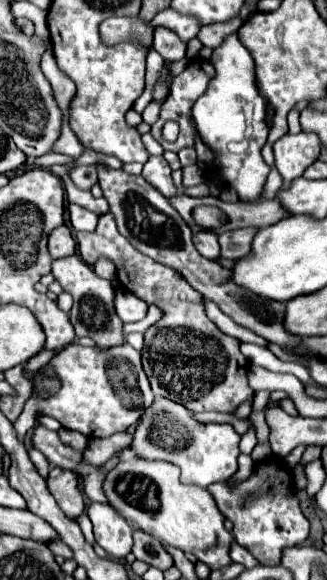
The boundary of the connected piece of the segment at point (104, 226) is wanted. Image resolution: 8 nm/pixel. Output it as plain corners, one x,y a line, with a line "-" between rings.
106,213
106,215
100,217
96,231
92,231
92,233
76,233
76,239
78,239
80,255
88,265
94,265
94,261
98,257
112,259
114,265
116,265
118,281
122,283
122,287
126,291
134,293
136,297
144,299
146,303
158,305
164,311
164,317
144,333
144,349
142,349
142,365
144,365
144,371
146,371
146,375
150,379
150,385
152,385
152,391
154,391
156,397
166,397
170,401
176,401
176,403
188,407
192,413
198,413
198,411
234,413
240,403
244,403
246,399
254,397
254,391
250,389
248,379
246,379
248,359
240,353
240,341
230,337
230,335
226,335
226,333
222,333
206,317
204,305
202,305
204,297
198,291
194,291
180,277
180,273
176,273
174,269
170,269
170,267
166,267
162,263
156,263
148,255
144,255
138,249
134,249
132,243
126,241
118,233
112,213

